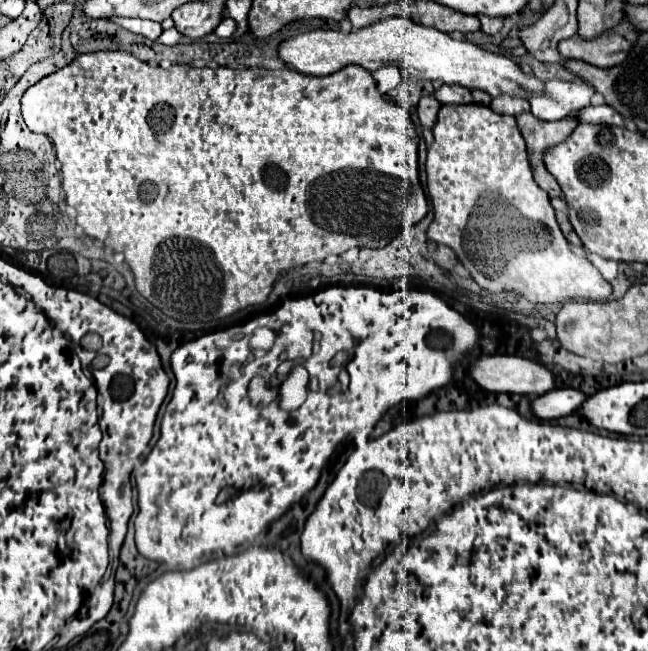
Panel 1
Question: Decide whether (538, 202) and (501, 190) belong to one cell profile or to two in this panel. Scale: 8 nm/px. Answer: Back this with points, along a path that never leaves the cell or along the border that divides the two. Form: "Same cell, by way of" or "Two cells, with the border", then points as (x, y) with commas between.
Same cell, by way of (521, 192)

